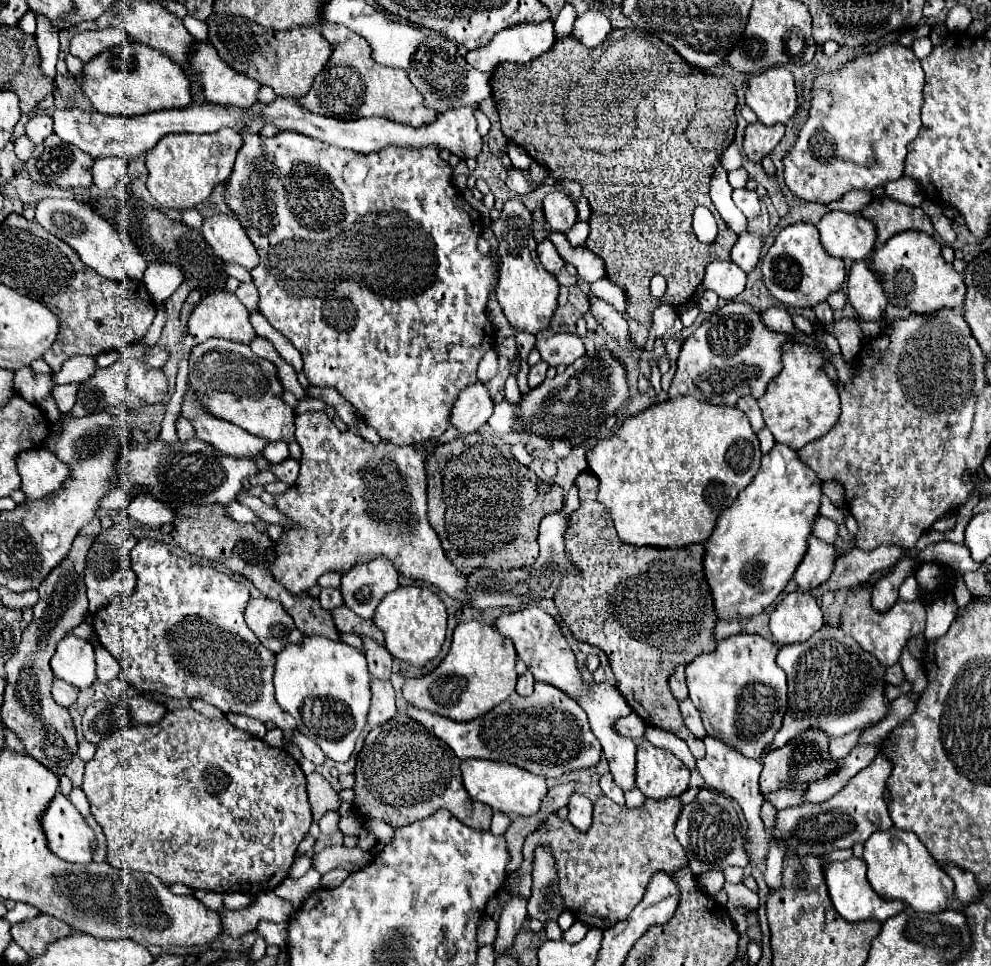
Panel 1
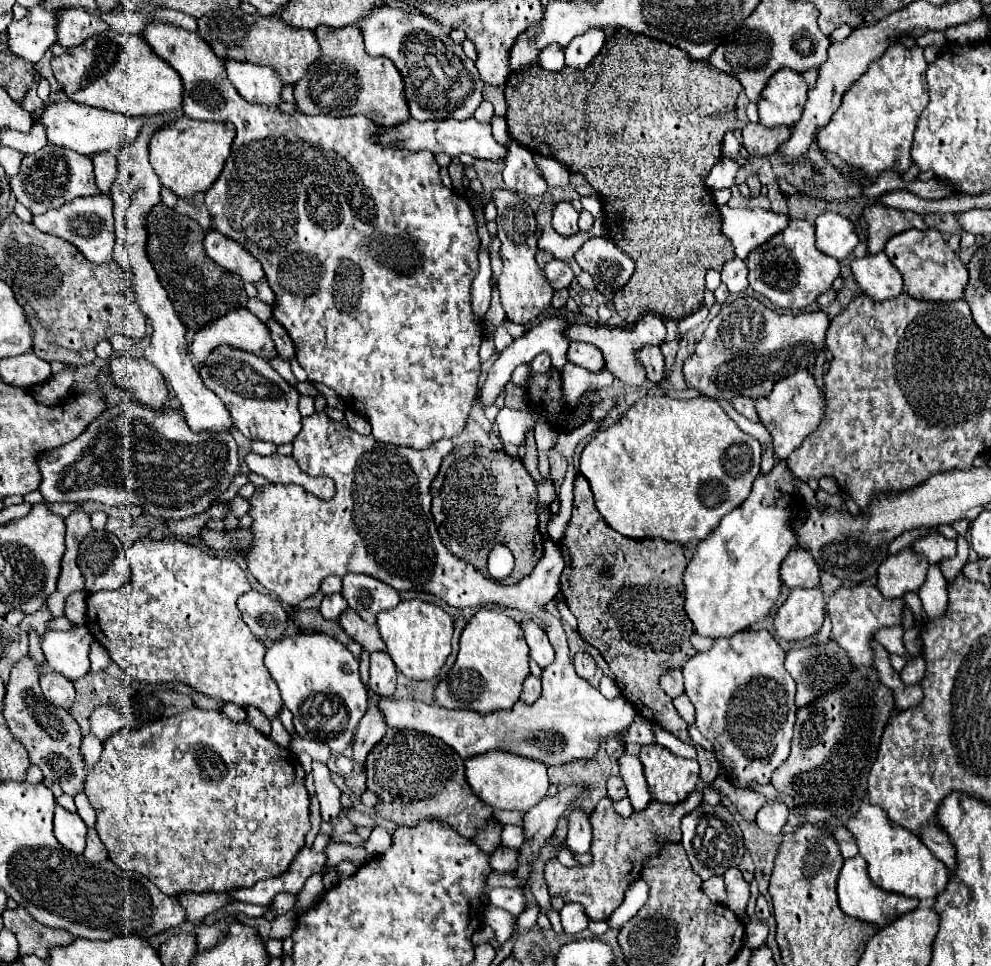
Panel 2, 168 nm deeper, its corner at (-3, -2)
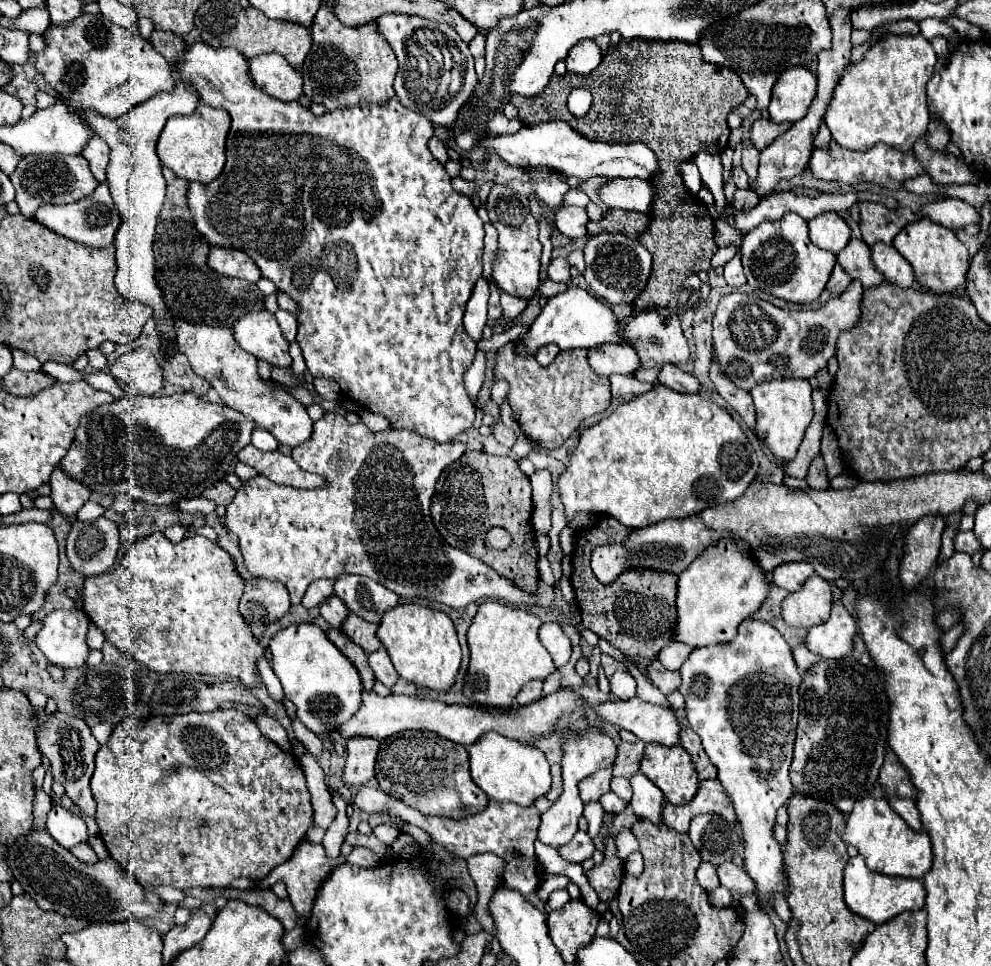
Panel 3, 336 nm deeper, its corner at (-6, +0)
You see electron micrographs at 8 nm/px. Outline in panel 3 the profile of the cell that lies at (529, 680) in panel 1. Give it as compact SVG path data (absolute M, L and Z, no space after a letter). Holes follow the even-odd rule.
M532 680L532 682L528 682L528 684L518 692L516 702L518 702L520 706L524 706L524 704L530 704L530 702L538 700L540 696L542 696L542 682L540 682L540 680Z

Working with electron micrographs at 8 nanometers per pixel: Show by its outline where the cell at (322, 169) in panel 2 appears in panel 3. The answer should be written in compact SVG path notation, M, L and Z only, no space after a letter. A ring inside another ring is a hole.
M196 42L174 60L174 70L178 74L178 80L188 84L188 88L198 96L200 104L222 108L232 116L232 128L226 140L226 164L222 174L210 184L190 182L188 204L194 214L196 228L214 246L228 246L246 252L256 262L262 276L272 280L278 290L286 292L298 304L296 342L302 348L308 372L314 378L324 376L336 380L346 398L352 398L352 402L360 404L362 408L384 416L394 430L412 430L424 438L432 438L434 442L452 442L458 438L458 434L472 428L476 408L464 388L464 374L474 362L476 342L466 334L462 316L472 288L482 276L484 228L472 200L452 188L452 178L428 150L428 140L434 136L434 126L422 114L404 108L398 98L392 98L386 104L348 106L322 116L314 116L298 102L280 102L252 86L252 82L248 80L248 62L234 48L212 48L204 42Z

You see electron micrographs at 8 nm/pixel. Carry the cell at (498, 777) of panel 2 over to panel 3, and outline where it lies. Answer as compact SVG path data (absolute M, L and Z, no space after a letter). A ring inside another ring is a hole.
M488 734L470 746L468 754L472 780L492 800L532 806L536 798L544 796L550 790L550 766L546 762L546 756L534 746L514 742L502 734Z

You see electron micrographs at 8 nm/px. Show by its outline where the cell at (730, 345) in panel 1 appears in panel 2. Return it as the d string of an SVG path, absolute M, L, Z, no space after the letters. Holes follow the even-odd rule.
M737 298L725 304L709 322L695 354L685 362L685 380L689 388L701 390L707 398L763 398L771 392L775 378L781 380L793 370L797 372L799 368L811 368L815 364L825 344L827 326L829 316L821 310L777 314L755 298Z

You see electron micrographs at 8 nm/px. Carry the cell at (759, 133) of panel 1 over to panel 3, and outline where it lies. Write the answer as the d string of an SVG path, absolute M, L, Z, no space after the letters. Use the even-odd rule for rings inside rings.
M758 118L754 124L752 124L752 130L750 130L750 140L754 144L756 150L764 150L766 146L770 146L774 142L774 138L778 138L780 134L784 134L786 130L790 130L792 124L774 124L770 120L764 120L764 118Z

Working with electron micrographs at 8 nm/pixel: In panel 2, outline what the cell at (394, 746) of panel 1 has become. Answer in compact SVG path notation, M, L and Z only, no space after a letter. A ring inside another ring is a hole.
M387 730L385 738L369 752L367 756L367 788L377 792L381 804L375 808L375 814L395 822L397 826L415 826L425 818L447 822L453 830L457 830L465 838L473 838L477 830L485 826L485 820L493 816L493 808L481 802L473 792L471 786L465 784L465 766L461 756L453 752L445 742L413 732L413 730Z

